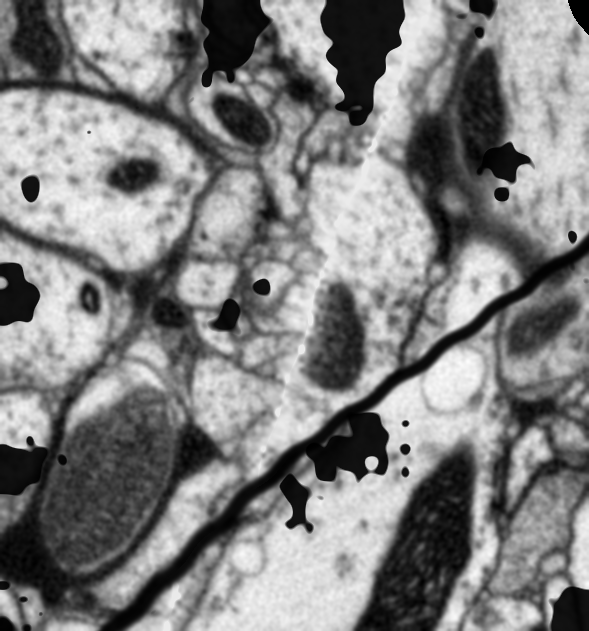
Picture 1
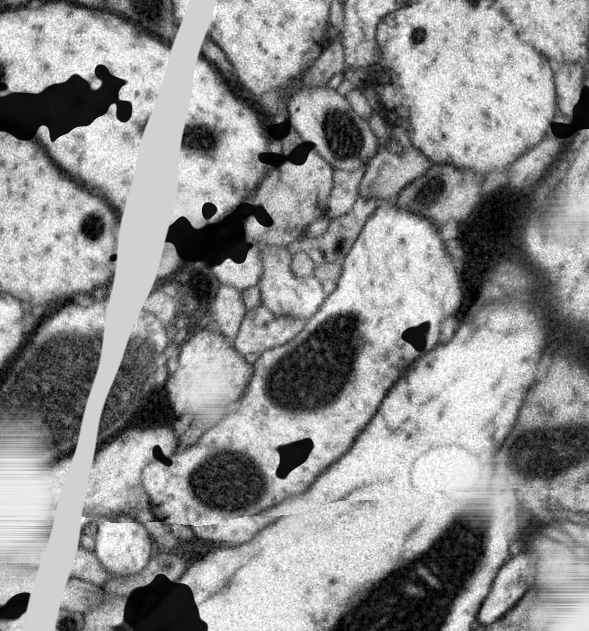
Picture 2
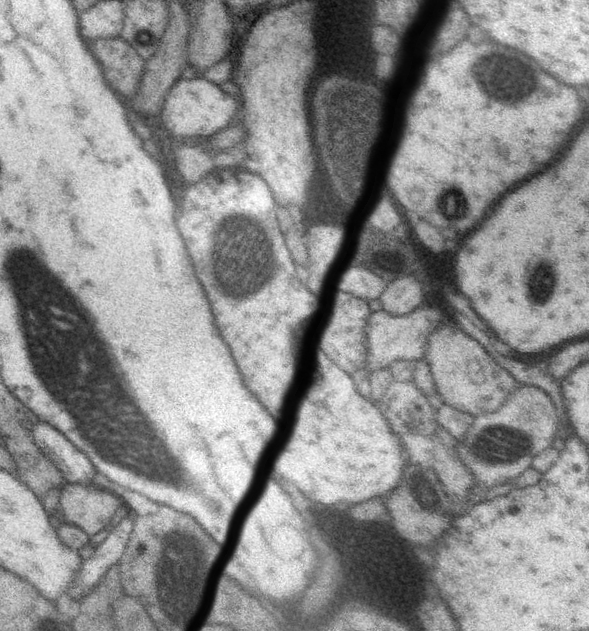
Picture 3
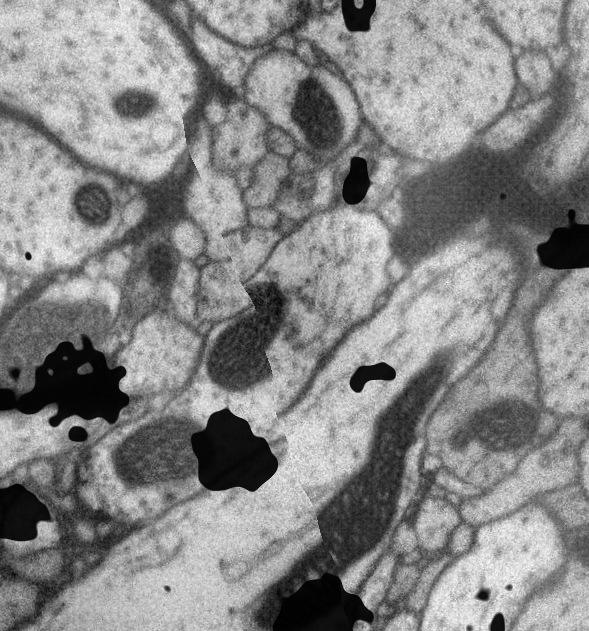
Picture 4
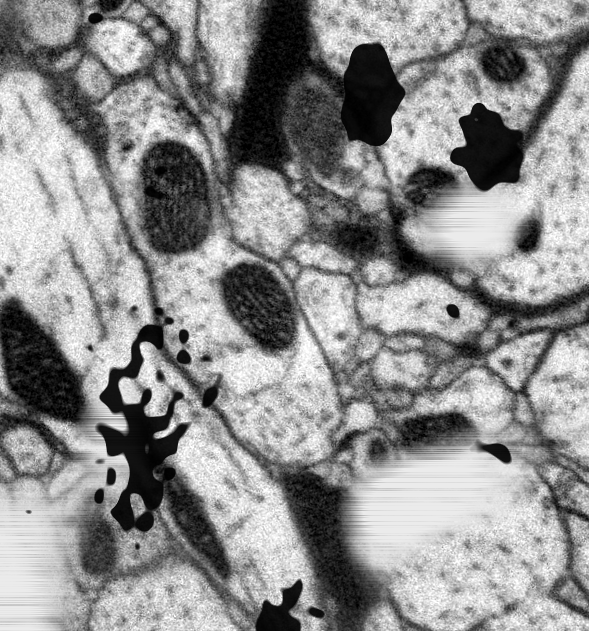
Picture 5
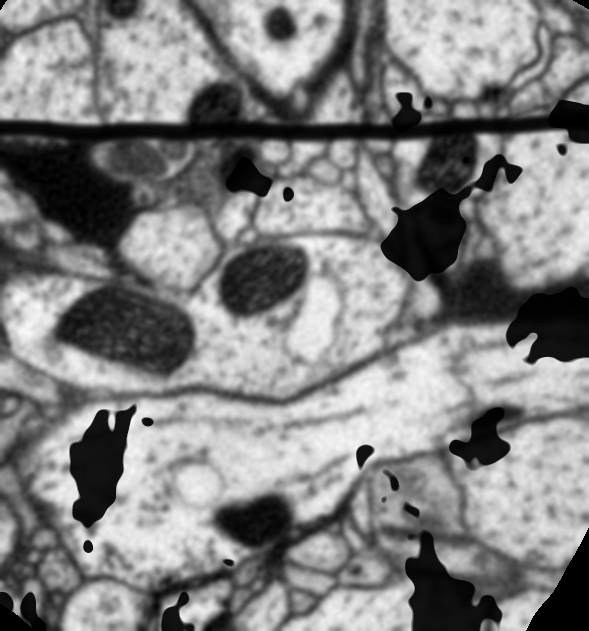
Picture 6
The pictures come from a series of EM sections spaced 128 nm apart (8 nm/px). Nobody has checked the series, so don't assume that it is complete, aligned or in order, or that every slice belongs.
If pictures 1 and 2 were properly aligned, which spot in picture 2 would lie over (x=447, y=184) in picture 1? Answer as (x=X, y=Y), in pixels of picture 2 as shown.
(x=488, y=262)

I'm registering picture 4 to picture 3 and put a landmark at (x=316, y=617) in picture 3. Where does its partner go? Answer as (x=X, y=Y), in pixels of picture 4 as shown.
(x=508, y=242)

